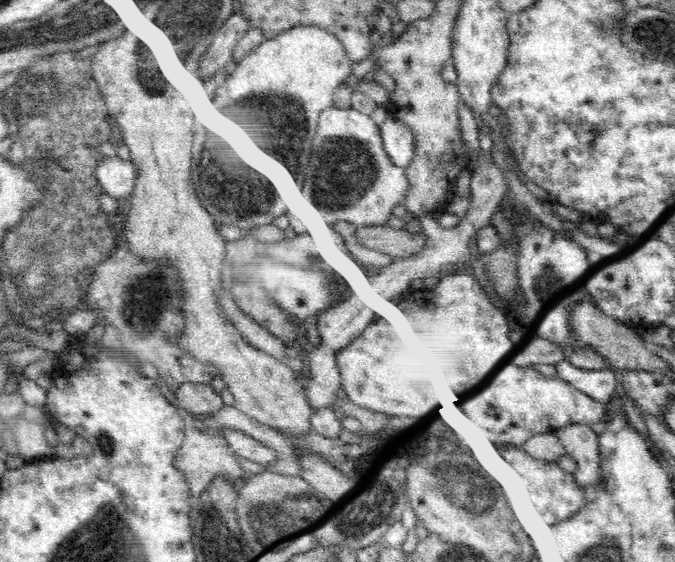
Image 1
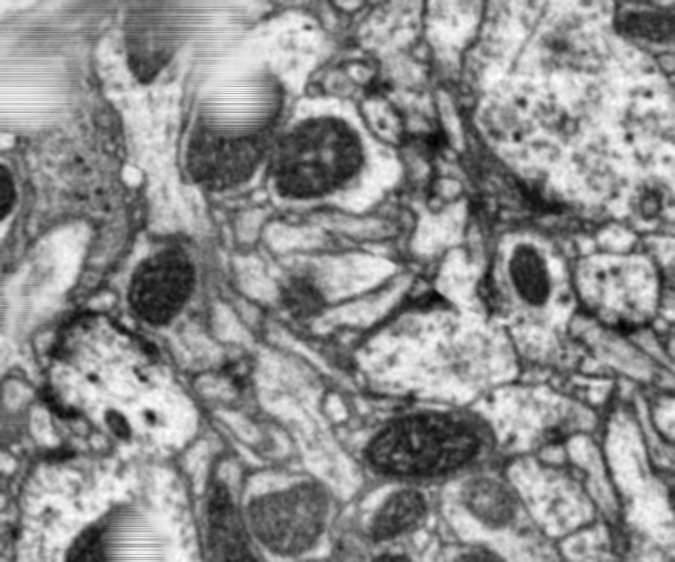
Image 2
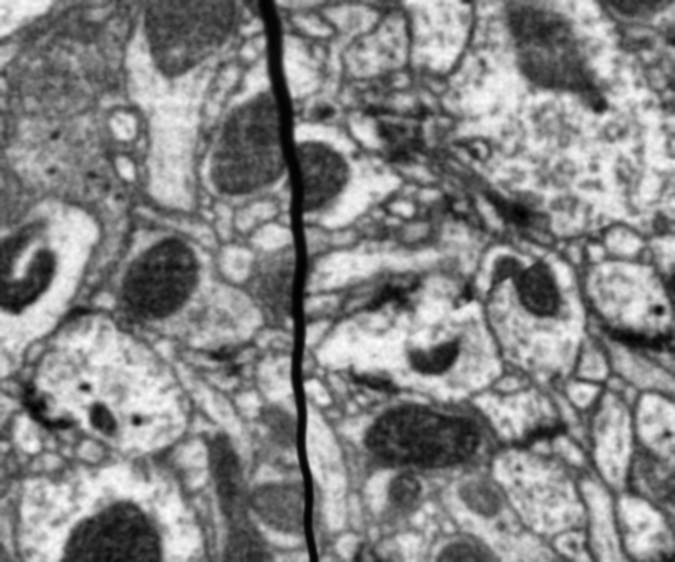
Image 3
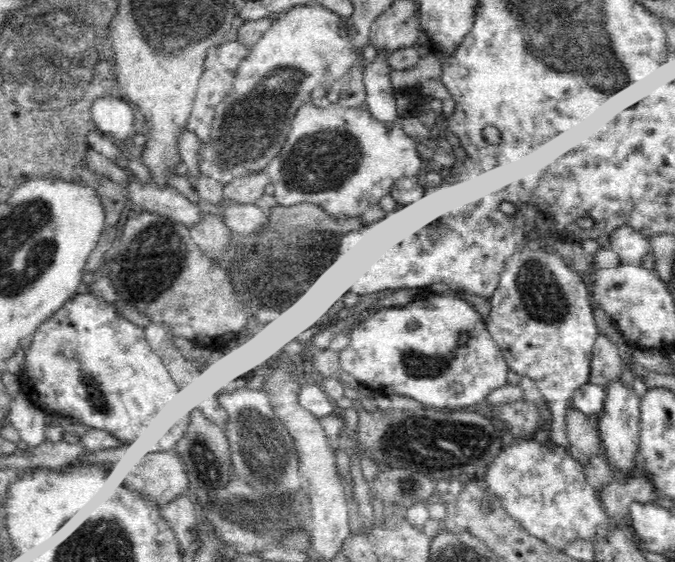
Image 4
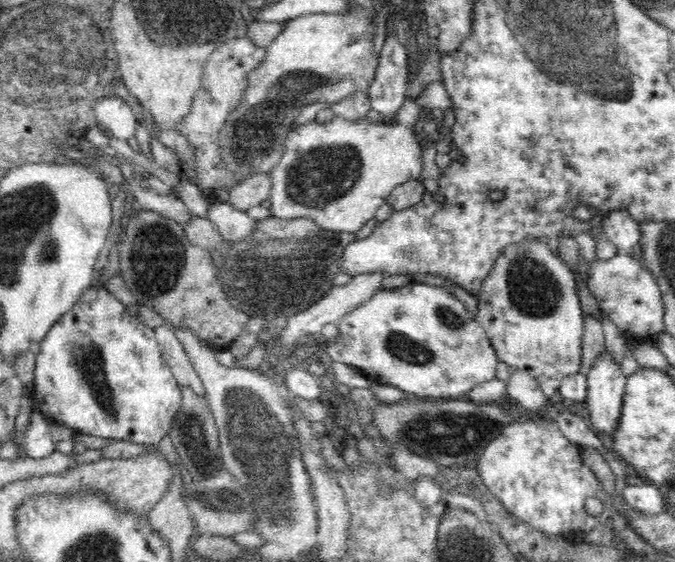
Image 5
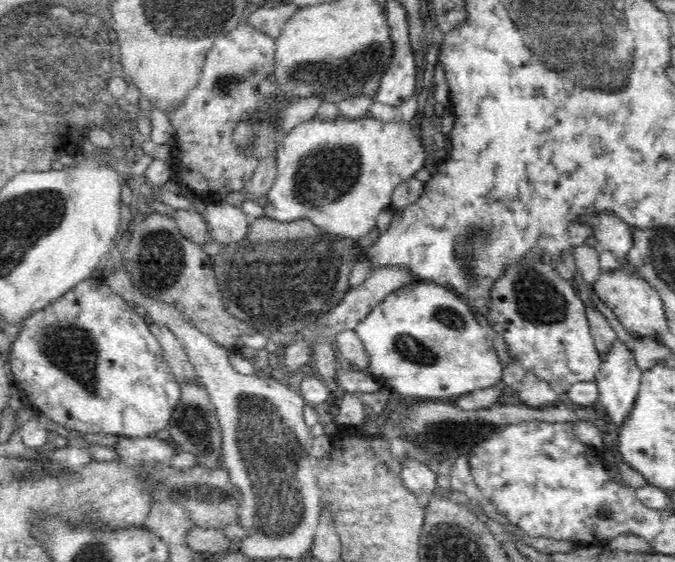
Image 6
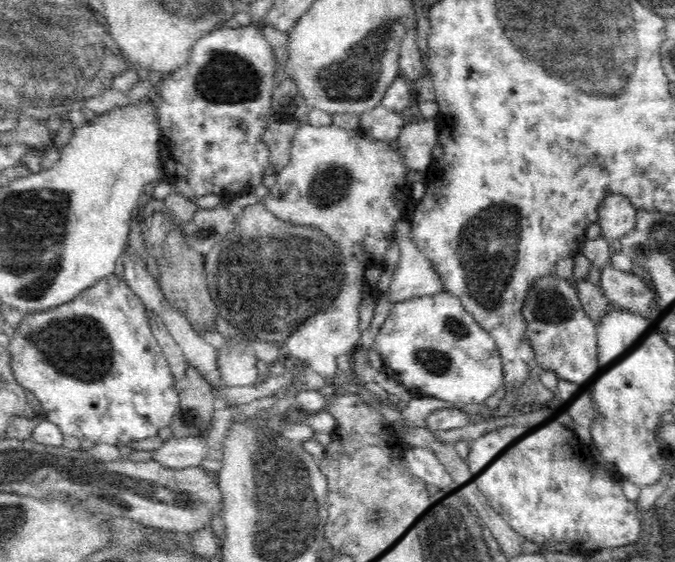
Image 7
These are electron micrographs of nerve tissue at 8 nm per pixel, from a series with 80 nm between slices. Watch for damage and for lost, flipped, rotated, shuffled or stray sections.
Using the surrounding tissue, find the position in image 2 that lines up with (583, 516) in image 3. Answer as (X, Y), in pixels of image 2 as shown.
(598, 515)

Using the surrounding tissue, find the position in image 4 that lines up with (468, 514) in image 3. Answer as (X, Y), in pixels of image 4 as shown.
(470, 520)

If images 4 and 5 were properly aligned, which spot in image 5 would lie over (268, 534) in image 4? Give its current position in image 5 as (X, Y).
(265, 525)

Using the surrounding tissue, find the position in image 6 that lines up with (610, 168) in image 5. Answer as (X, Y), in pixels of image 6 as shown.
(603, 173)

